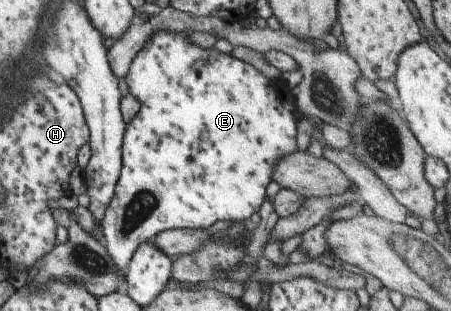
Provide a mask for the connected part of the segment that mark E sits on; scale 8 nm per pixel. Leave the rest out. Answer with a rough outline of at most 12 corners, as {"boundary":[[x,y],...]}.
{"boundary":[[151,34],[101,220],[126,274],[168,229],[259,212],[291,90]]}

